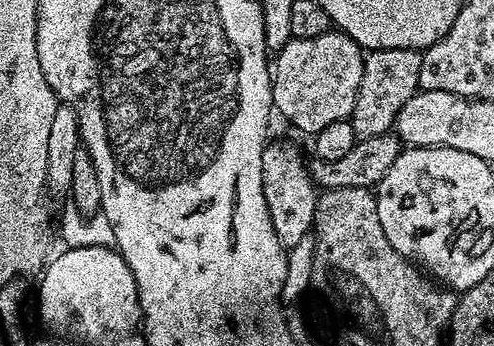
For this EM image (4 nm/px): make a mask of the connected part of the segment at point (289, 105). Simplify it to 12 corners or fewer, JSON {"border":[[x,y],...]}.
{"border":[[338,28],[291,38],[274,109],[307,136],[350,119],[364,47]]}

